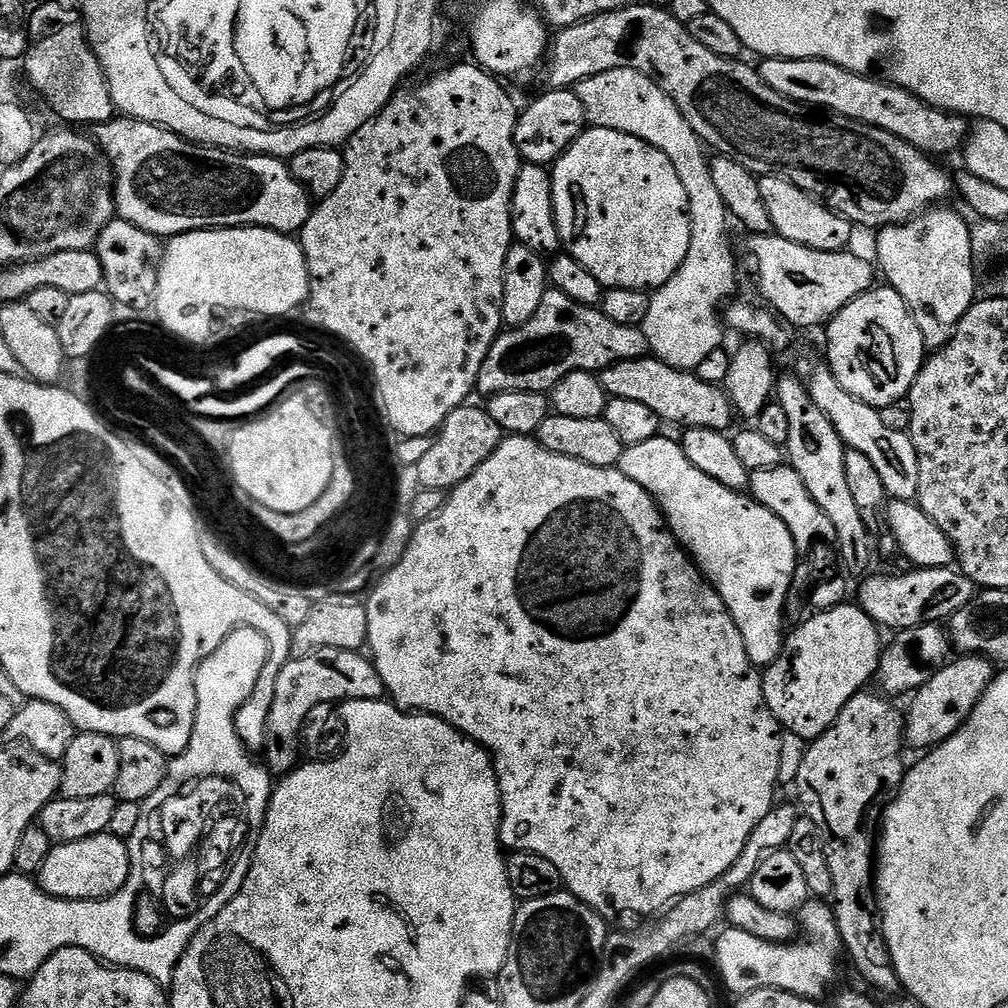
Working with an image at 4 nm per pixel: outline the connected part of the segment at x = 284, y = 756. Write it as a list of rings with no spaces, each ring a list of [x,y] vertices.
[[[322,650],[309,656],[298,656],[288,661],[282,670],[276,673],[276,684],[270,689],[270,718],[266,722],[266,738],[262,749],[263,763],[273,777],[283,778],[293,772],[302,760],[302,729],[306,714],[314,706],[343,702],[346,700],[378,700],[385,695],[384,683],[378,674],[376,665],[367,655],[346,650]]]

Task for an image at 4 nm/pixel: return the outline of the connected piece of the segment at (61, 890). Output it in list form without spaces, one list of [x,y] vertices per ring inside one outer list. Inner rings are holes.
[[[106,831],[78,842],[53,846],[50,854],[46,854],[46,862],[42,862],[38,883],[40,889],[55,900],[105,900],[126,886],[129,874],[130,854],[127,843]]]

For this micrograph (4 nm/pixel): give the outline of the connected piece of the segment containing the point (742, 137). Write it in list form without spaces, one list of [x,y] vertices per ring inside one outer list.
[[[634,2],[628,8],[619,8],[559,29],[551,37],[546,53],[547,87],[571,89],[586,78],[606,74],[606,70],[638,70],[638,74],[646,74],[646,78],[654,81],[671,98],[674,106],[682,110],[686,122],[694,126],[709,149],[716,148],[712,150],[719,155],[742,162],[746,170],[758,177],[781,176],[794,182],[794,186],[806,190],[806,194],[816,197],[827,208],[833,208],[838,215],[845,216],[853,226],[860,227],[861,224],[864,228],[879,230],[889,224],[903,224],[929,206],[947,201],[944,199],[948,191],[953,191],[953,181],[928,153],[919,152],[902,138],[878,126],[786,98],[778,94],[778,90],[770,90],[759,71],[743,62],[743,59],[720,57],[708,50],[691,36],[686,25],[672,16],[671,11],[656,8],[650,2]]]

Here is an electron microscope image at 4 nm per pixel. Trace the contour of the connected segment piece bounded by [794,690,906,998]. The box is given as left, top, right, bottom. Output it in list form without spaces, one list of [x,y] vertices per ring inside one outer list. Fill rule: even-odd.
[[[861,690],[854,698],[850,698],[850,702],[846,702],[832,727],[807,745],[794,788],[800,791],[798,804],[803,815],[818,822],[818,830],[822,830],[822,838],[826,842],[826,862],[830,862],[830,875],[834,877],[834,890],[830,900],[834,905],[843,951],[847,959],[848,956],[852,959],[857,974],[869,984],[869,989],[877,988],[878,991],[885,992],[885,997],[892,998],[901,991],[901,987],[898,974],[894,970],[894,962],[890,958],[888,944],[884,941],[884,931],[880,929],[874,883],[874,845],[878,840],[877,821],[881,819],[892,797],[899,792],[900,784],[904,780],[906,763],[904,764],[900,755],[906,752],[906,716],[901,709],[899,712],[891,704],[893,701],[887,695],[875,696],[868,691]]]

